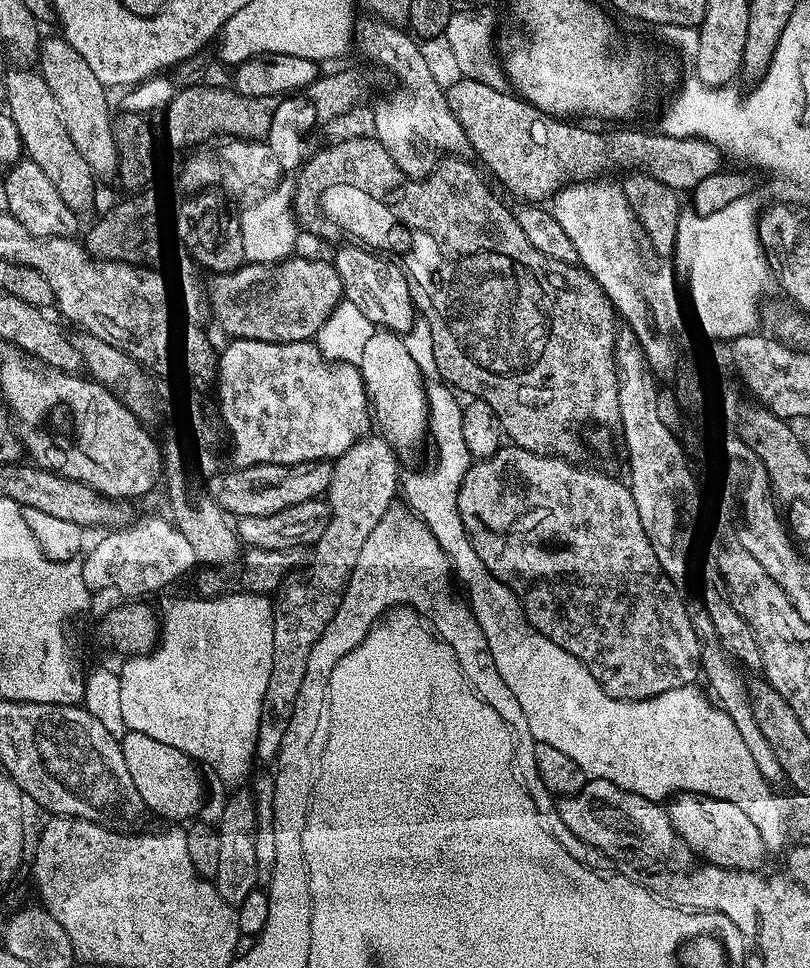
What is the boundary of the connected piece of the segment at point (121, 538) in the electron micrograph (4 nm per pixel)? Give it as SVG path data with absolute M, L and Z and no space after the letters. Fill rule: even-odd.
M151 514L151 516L142 517L141 520L135 520L133 519L122 528L101 535L104 537L89 550L88 557L83 557L82 578L93 593L112 591L121 592L124 598L148 598L151 592L162 591L167 584L174 583L179 576L186 575L188 571L191 573L197 567L198 561L193 547L186 542L185 535L181 534L168 519ZM120 554L126 554L126 564L122 562Z

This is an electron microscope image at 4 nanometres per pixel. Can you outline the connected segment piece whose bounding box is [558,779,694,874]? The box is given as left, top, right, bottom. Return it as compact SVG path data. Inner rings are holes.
M589 779L581 792L559 801L560 821L575 839L588 839L607 848L612 855L632 860L649 868L667 868L672 874L689 871L694 853L678 834L673 817L663 803L647 800L633 792L624 792L616 784Z

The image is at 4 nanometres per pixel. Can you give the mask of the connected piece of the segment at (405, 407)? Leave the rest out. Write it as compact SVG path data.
M387 330L373 331L370 342L366 342L362 350L362 358L358 361L360 377L364 383L371 407L374 409L374 420L380 423L379 431L390 441L393 449L416 448L429 435L428 430L428 393L426 379L420 373L420 364L412 357L403 335Z

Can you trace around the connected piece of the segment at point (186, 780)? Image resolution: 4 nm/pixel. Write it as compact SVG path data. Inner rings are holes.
M126 730L120 741L131 781L147 811L152 810L156 815L172 820L168 822L186 822L197 817L194 815L202 806L204 786L198 772L199 767L192 757L141 731Z

